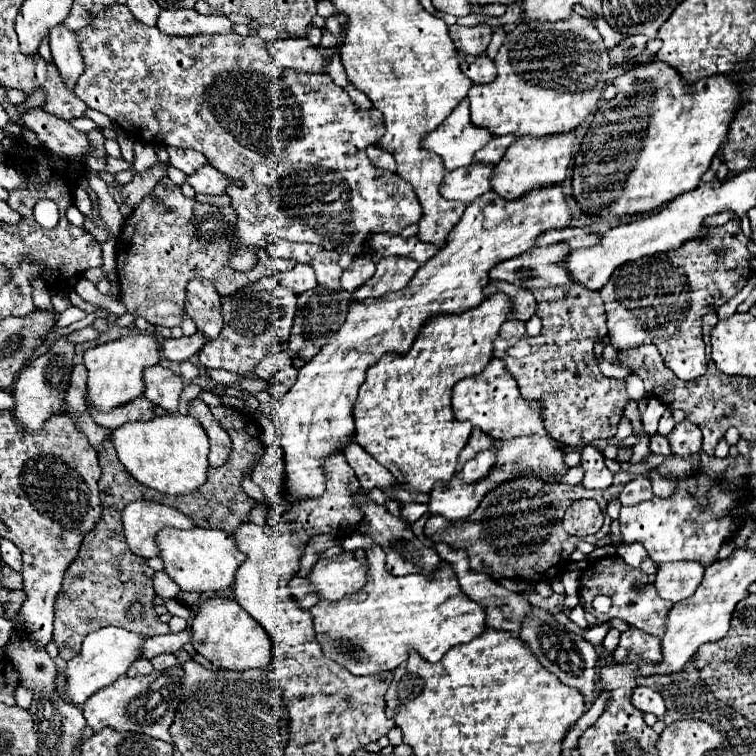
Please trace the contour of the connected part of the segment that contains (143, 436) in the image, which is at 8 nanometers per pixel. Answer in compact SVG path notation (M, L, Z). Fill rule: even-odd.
M155 415L149 421L127 423L113 431L113 445L119 461L143 485L161 493L183 495L201 487L207 479L209 439L201 423L191 415Z

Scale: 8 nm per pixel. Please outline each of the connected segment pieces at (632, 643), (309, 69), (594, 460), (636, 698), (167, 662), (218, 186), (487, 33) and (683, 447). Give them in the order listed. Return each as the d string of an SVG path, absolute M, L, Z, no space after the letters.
M629 627L629 631L621 633L619 645L613 651L613 657L615 657L617 663L631 661L639 667L641 661L653 661L653 663L661 661L659 647L661 647L659 637L653 637L653 635L639 631L639 629Z
M277 39L267 43L271 57L283 65L301 73L323 73L329 59L323 55L323 47L313 47L307 39Z
M595 445L581 449L581 467L585 471L581 485L585 489L607 489L613 483L613 473L605 465L605 457Z
M635 687L633 695L631 695L631 703L641 709L641 711L649 711L655 713L659 719L665 715L665 701L663 697L653 691L651 687Z
M163 653L163 655L155 655L153 659L151 659L151 663L153 663L153 667L155 669L167 669L167 667L171 667L171 665L177 665L177 657L173 655L173 653Z
M203 165L199 167L199 171L195 171L193 175L187 175L187 183L197 191L197 193L205 193L205 195L221 195L225 193L227 185L231 183L225 175L221 175L219 171L215 171L211 165Z
M449 25L449 33L451 33L451 39L457 47L457 51L469 55L481 55L489 41L491 41L491 27L489 25L475 25L475 27L461 27L461 25Z
M681 421L673 427L673 431L667 435L671 443L671 451L675 455L693 455L701 451L701 431L691 421Z

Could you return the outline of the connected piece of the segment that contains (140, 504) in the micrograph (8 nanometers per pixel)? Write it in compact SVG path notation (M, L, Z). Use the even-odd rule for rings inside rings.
M133 501L123 509L123 531L127 545L135 555L145 559L157 557L159 547L155 543L155 535L163 527L179 527L193 529L193 517L187 517L179 509L167 507L157 501Z

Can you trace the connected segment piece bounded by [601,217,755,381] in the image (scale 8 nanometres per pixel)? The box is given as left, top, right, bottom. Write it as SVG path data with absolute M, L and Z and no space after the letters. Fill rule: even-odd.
M733 217L721 227L707 227L707 235L701 239L691 239L683 243L675 251L657 253L651 257L643 257L639 261L625 263L617 267L603 287L603 301L607 311L607 329L609 329L609 343L617 351L627 351L639 347L643 343L653 343L661 351L665 365L679 377L679 379L697 379L707 371L705 359L705 343L701 335L701 319L709 311L717 311L725 305L733 295L737 295L749 281L745 273L751 271L751 259L755 257L749 251L749 237L739 227L739 217Z

